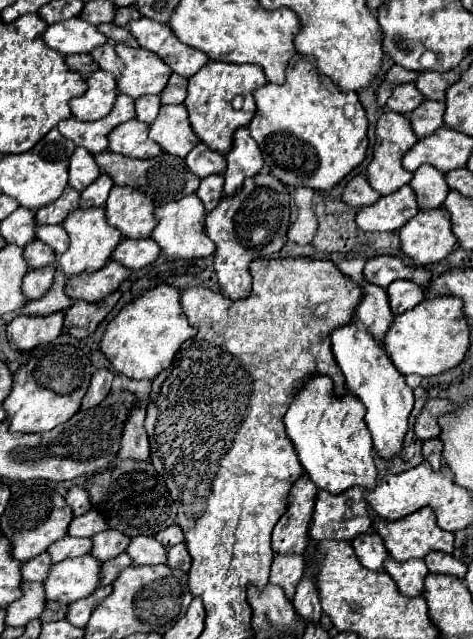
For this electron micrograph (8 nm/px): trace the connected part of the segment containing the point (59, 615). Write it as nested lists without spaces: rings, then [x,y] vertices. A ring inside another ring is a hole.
[[[47,602],[41,620],[43,620],[43,622],[55,622],[55,620],[63,620],[65,614],[67,614],[67,606],[65,606],[65,610],[63,610],[63,606],[61,606],[59,602]]]

